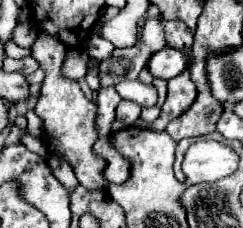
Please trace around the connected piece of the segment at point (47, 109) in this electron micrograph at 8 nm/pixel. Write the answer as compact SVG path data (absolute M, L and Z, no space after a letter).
M38 36L34 46L32 46L32 56L38 60L40 68L46 72L40 100L34 106L34 112L42 118L42 124L44 124L42 142L46 144L48 152L56 152L56 154L64 156L68 160L68 164L72 164L76 178L80 180L80 184L84 188L88 188L92 192L94 190L106 190L108 182L102 176L102 170L106 168L106 160L92 150L94 142L98 140L96 104L86 100L86 96L82 94L76 80L70 80L62 74L62 62L66 58L66 46L60 44L58 40L52 40L50 36Z

